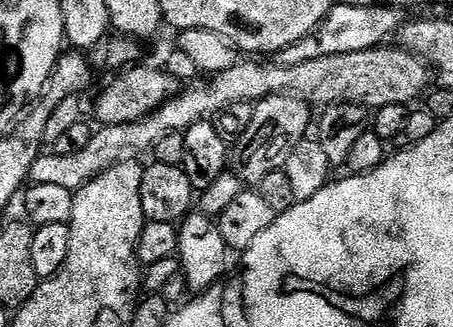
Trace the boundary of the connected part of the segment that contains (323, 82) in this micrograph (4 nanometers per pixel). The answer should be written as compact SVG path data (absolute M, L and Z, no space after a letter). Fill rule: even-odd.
M398 45L374 47L361 53L337 53L334 57L317 57L317 61L305 61L301 65L288 67L278 61L240 61L220 75L210 76L204 87L195 87L192 91L180 90L178 95L168 99L163 106L144 119L138 119L136 123L122 123L116 127L100 126L92 134L89 145L85 145L85 149L80 149L77 153L40 153L37 161L33 161L33 169L29 169L29 180L37 185L62 185L64 189L80 191L104 169L135 153L131 151L150 152L155 143L161 141L161 137L178 131L184 132L194 123L210 120L232 103L254 105L270 95L286 93L319 109L332 107L335 103L356 103L368 109L378 109L385 105L411 105L419 94L422 96L428 90L427 82L430 79L432 82L433 75L428 64L412 51L405 51Z

